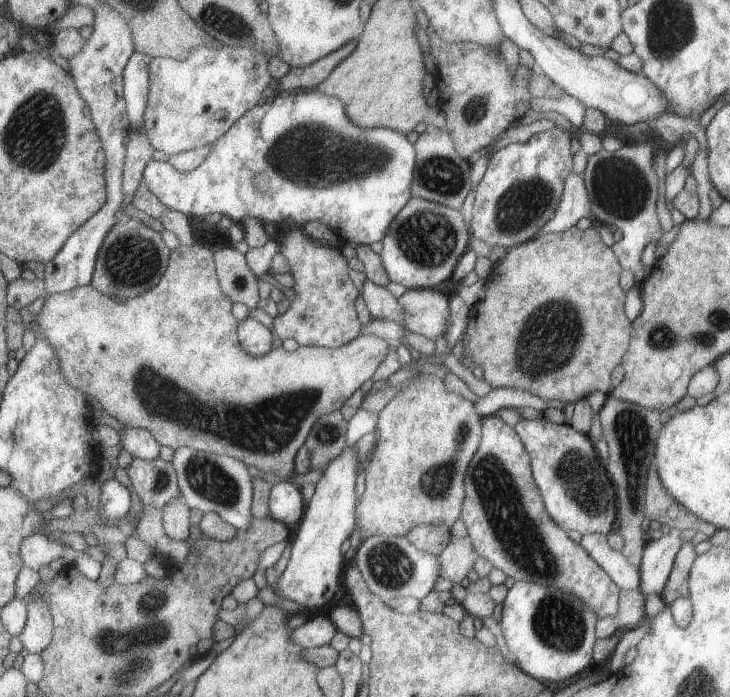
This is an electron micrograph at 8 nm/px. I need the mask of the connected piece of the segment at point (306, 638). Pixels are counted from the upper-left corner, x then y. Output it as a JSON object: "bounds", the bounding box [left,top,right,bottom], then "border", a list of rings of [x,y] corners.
{"bounds":[292,616,338,649],"border":[[[316,616],[292,631],[292,642],[304,649],[330,645],[338,631],[330,618]]]}

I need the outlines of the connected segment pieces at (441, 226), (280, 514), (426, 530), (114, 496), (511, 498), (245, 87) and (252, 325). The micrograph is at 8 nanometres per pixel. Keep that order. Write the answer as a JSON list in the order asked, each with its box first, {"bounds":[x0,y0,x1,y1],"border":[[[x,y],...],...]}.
[{"bounds":[380,197,471,289],"border":[[[411,197],[381,240],[380,258],[389,279],[407,289],[432,289],[450,280],[460,257],[467,251],[471,232],[459,210]]]},{"bounds":[269,481,306,526],"border":[[[281,481],[272,485],[269,496],[269,511],[272,517],[286,526],[294,526],[302,518],[306,503],[301,487],[292,481]]]},{"bounds":[405,524,451,557],"border":[[[445,524],[424,525],[412,528],[405,537],[418,550],[438,557],[444,548],[450,544],[451,532]]]},{"bounds":[96,477,132,525],"border":[[[116,477],[103,482],[100,491],[101,506],[96,511],[104,519],[106,517],[110,525],[114,525],[114,522],[129,513],[132,494]]]},{"bounds":[462,414,619,619],"border":[[[496,414],[482,418],[481,431],[478,450],[466,474],[466,500],[462,508],[462,520],[468,526],[467,536],[474,552],[515,581],[564,590],[580,598],[598,618],[616,619],[619,586],[546,512],[532,478],[530,455],[514,427]]]},{"bounds":[144,46,272,155],"border":[[[198,46],[183,61],[172,57],[154,57],[150,61],[150,88],[144,124],[146,134],[155,148],[175,155],[212,145],[230,127],[256,106],[272,75],[264,52],[254,48],[212,48]]]},{"bounds":[237,317,274,356],"border":[[[255,317],[239,321],[237,335],[240,348],[250,356],[264,356],[273,349],[274,333]]]}]

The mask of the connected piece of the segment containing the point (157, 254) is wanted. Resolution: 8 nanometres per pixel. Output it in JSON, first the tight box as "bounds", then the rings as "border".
{"bounds":[90,217,170,298],"border":[[[123,217],[108,232],[108,236],[100,246],[90,284],[106,296],[110,296],[112,292],[118,292],[112,296],[134,298],[154,288],[160,282],[168,266],[170,252],[159,232],[146,226],[140,219]]]}

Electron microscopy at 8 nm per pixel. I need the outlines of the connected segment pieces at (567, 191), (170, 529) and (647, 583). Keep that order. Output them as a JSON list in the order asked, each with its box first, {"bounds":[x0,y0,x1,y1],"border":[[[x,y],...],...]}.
[{"bounds":[541,173,591,233],"border":[[[572,173],[565,182],[564,194],[552,220],[542,228],[541,233],[557,233],[576,226],[582,218],[590,218],[591,202],[583,175]]]},{"bounds":[162,496,190,540],"border":[[[183,496],[172,498],[164,504],[162,511],[163,526],[168,537],[174,540],[187,540],[190,534],[190,509]]]},{"bounds":[638,528,685,596],"border":[[[672,528],[669,534],[647,541],[642,553],[642,562],[638,568],[641,578],[640,589],[646,596],[660,595],[664,592],[676,555],[685,543],[680,533],[680,530]]]}]

